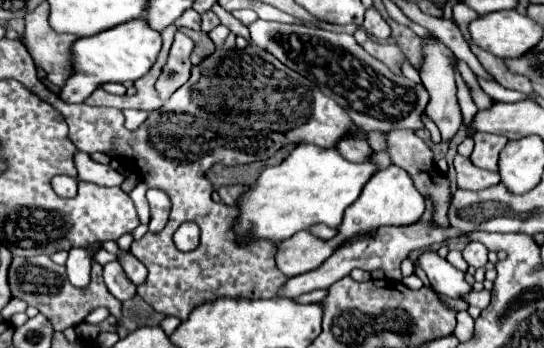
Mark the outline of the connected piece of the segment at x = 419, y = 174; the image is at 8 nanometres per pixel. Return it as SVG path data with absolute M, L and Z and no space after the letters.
M390 130L390 132L384 132L384 140L386 140L386 152L388 152L392 164L404 168L412 176L414 186L418 188L418 192L432 200L432 206L434 206L432 222L436 226L440 226L440 228L448 228L450 226L448 208L450 208L450 202L452 202L452 198L450 198L452 196L450 194L450 180L438 168L432 166L432 150L430 150L430 146L422 138L418 138L414 134L414 130Z

